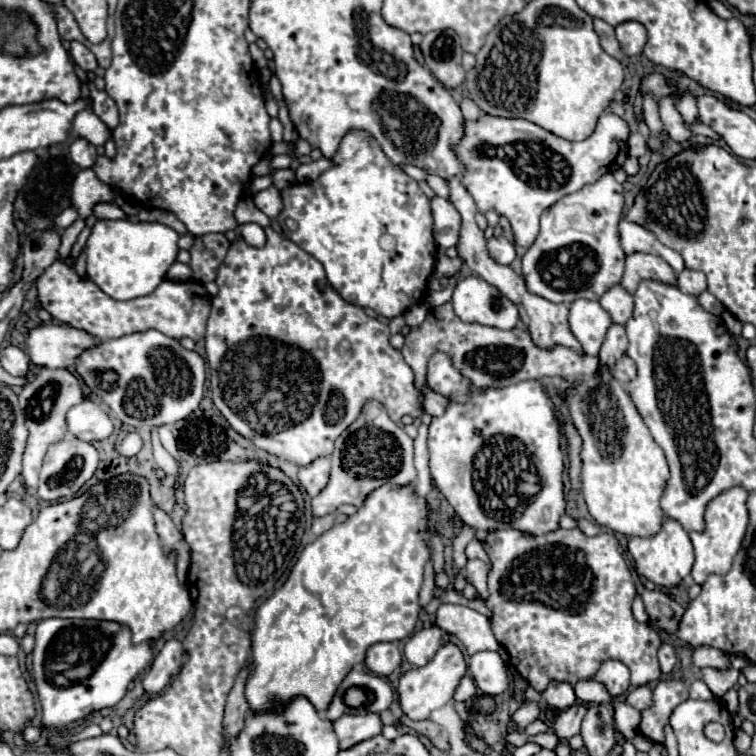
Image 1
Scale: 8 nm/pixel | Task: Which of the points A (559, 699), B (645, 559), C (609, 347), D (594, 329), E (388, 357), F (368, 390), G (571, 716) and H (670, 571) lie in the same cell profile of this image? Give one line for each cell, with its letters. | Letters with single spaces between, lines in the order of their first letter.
A
B H
C
D
E F
G

